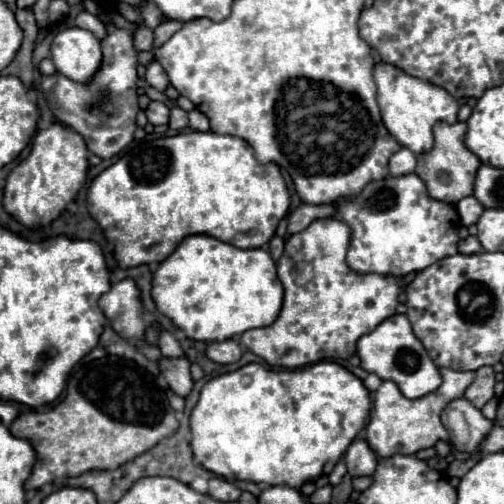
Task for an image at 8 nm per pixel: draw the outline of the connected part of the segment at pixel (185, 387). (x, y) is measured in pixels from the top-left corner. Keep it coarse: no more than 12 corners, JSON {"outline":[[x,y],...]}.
{"outline":[[186,356],[158,360],[168,386],[186,396],[192,390]]}

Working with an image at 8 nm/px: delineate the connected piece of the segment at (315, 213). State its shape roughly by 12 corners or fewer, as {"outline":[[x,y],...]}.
{"outline":[[302,204],[287,216],[288,235],[302,232],[334,206]]}

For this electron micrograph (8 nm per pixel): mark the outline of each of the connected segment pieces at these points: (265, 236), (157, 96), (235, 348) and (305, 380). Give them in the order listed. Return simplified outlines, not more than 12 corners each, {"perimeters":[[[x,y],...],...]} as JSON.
{"perimeters":[[[242,138],[140,142],[88,210],[122,268],[266,244],[290,206]],[[142,78],[138,86],[146,90],[150,100],[164,100],[168,106],[174,106],[162,92],[154,90],[148,82]],[[236,340],[212,342],[206,356],[218,364],[238,362],[242,348]],[[252,362],[204,384],[192,454],[300,490],[352,444],[370,392],[344,366]]]}

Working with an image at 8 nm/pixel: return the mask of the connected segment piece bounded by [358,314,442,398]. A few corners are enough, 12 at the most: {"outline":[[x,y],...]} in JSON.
{"outline":[[394,314],[358,340],[364,370],[406,398],[442,384],[440,370]]}

